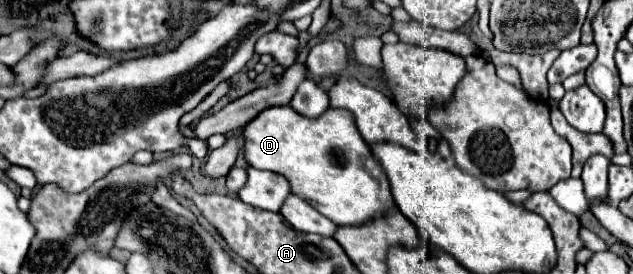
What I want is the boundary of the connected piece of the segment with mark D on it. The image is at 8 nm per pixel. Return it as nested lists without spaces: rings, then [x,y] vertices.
[[[290,105],[268,107],[244,127],[244,155],[254,169],[284,175],[294,195],[336,225],[364,225],[394,209],[388,177],[370,145],[360,137],[348,109],[328,109],[318,119],[300,117]]]

